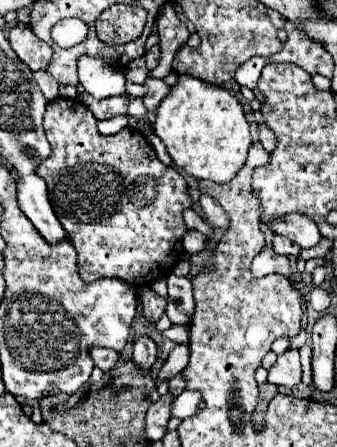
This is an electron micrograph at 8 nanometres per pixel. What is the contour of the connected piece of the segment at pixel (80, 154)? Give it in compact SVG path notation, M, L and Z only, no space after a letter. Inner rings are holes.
M53 99L47 105L43 127L53 151L39 165L39 175L49 187L49 199L57 219L77 249L77 267L83 283L97 281L99 277L117 277L133 287L143 287L155 279L167 277L183 253L181 239L187 225L181 213L193 205L183 175L173 165L163 165L149 141L131 127L109 137L101 135L95 127L93 113L77 99ZM77 167L83 167L87 173L85 179ZM87 185L91 187L91 193L87 193Z

